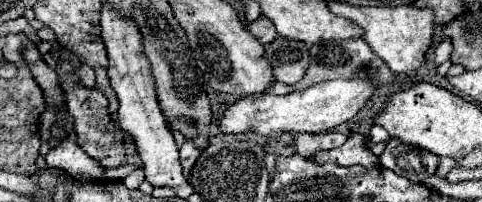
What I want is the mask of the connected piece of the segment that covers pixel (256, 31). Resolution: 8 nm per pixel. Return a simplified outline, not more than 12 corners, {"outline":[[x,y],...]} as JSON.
{"outline":[[264,16],[250,22],[250,30],[262,44],[276,38],[272,22]]}

